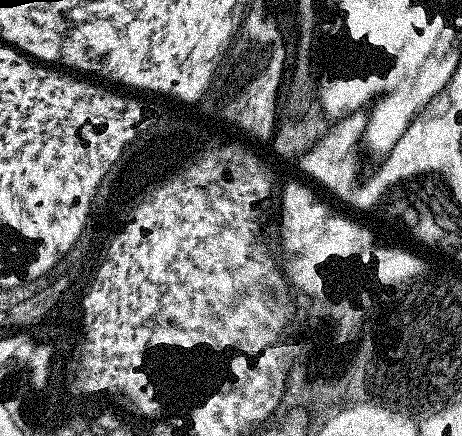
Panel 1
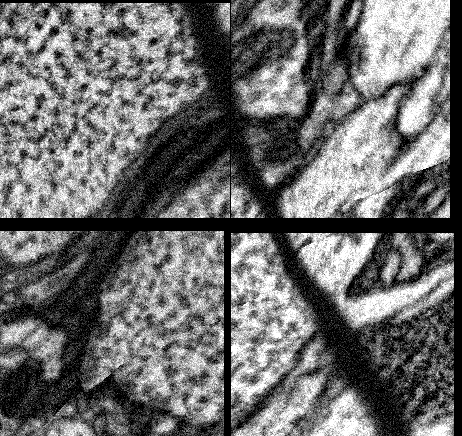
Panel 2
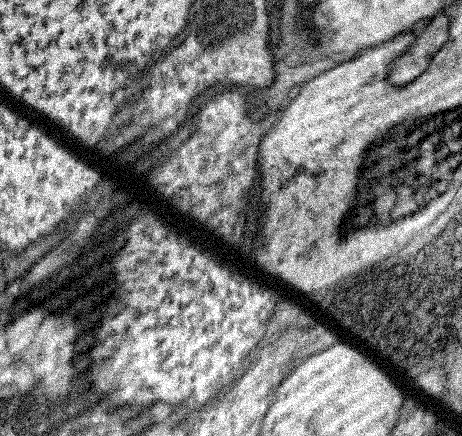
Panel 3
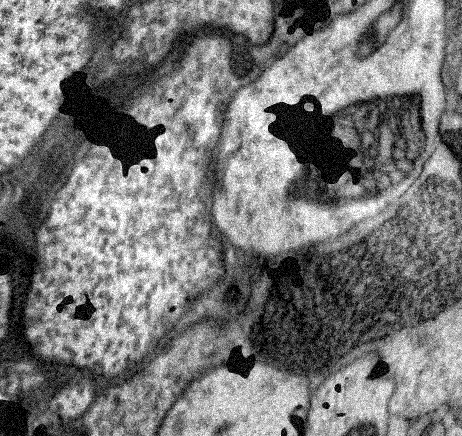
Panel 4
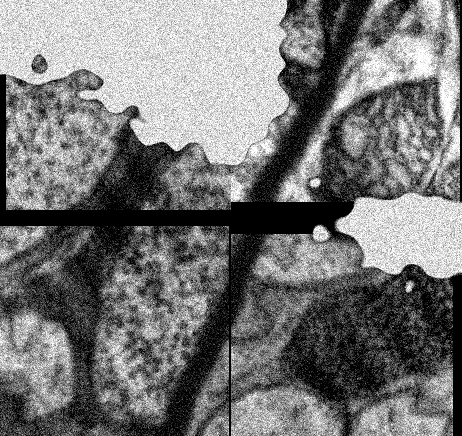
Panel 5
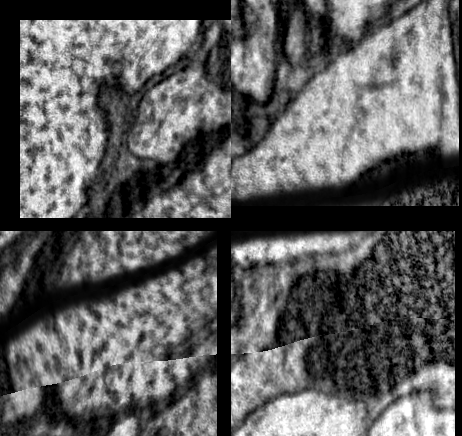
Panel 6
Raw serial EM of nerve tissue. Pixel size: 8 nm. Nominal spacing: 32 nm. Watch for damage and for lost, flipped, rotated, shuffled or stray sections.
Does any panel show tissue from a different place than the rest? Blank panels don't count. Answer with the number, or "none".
none

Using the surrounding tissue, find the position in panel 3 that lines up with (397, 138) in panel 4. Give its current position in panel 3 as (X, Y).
(440, 150)

